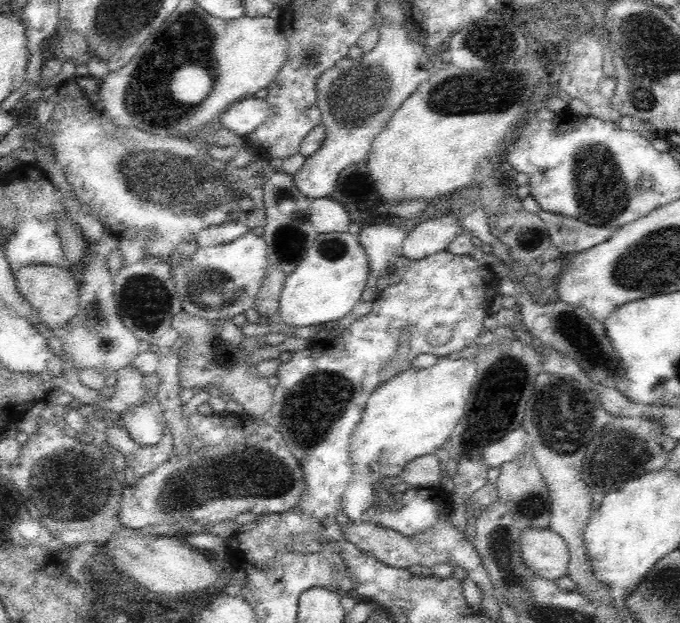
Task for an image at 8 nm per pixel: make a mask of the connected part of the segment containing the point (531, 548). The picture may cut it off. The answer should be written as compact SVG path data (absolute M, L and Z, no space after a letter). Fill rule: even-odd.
M549 528L523 529L518 547L522 560L534 575L554 581L567 574L569 550L566 541Z

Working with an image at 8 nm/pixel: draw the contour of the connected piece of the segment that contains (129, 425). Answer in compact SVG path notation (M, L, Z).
M159 401L132 406L119 418L129 435L142 447L156 445L165 435L163 408Z

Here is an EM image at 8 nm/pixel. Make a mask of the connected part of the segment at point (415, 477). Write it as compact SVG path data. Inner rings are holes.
M428 453L410 460L399 476L403 487L434 487L440 486L443 471L438 455Z

